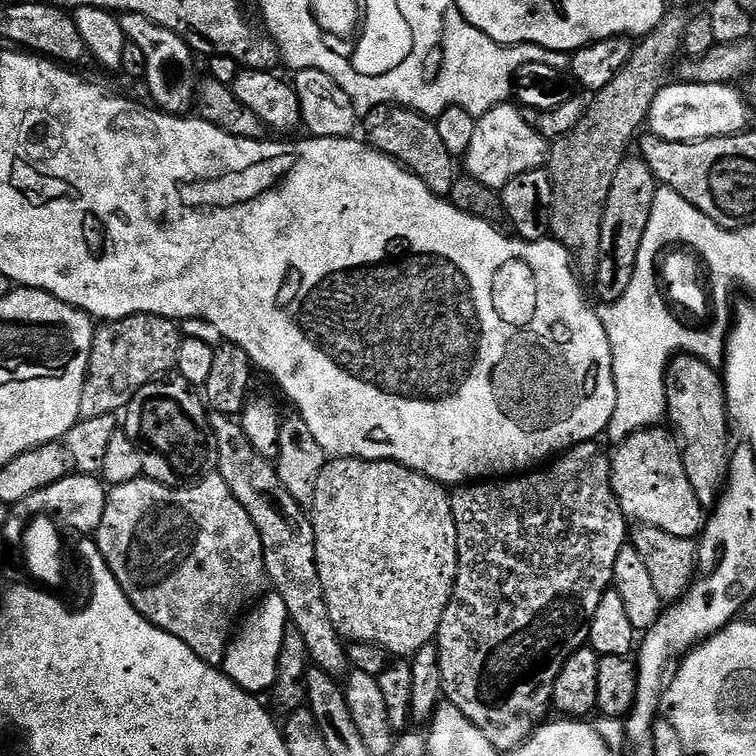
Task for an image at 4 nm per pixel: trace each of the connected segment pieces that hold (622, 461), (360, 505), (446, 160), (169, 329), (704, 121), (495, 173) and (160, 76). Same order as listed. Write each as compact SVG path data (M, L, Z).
M653 426L635 432L618 445L616 453L611 453L612 489L629 521L666 530L666 534L678 534L678 538L696 538L706 523L706 509L698 502L690 478L686 478L686 466L677 437L662 429Z
M354 456L332 458L325 463L322 474L318 474L318 490L310 505L310 519L314 530L317 550L318 574L321 575L322 590L325 591L326 606L329 607L330 618L340 632L341 637L349 641L370 642L382 646L389 654L400 658L411 657L413 652L422 646L433 643L436 631L442 622L442 614L452 597L456 585L456 568L458 566L458 530L454 522L452 497L449 489L393 460L357 460Z
M379 104L372 108L363 117L362 124L372 128L367 139L373 148L396 160L401 166L414 173L435 196L441 198L451 197L454 182L458 175L457 157L446 150L442 137L438 134L435 123L429 117L416 112L412 108L404 108L401 104Z
M138 314L101 323L92 334L90 362L80 403L80 420L123 413L142 386L167 377L175 369L181 339L177 321L164 316Z
M668 82L660 89L658 98L654 98L654 106L650 106L647 127L651 135L661 136L670 142L735 136L749 127L748 111L750 105L747 99L735 87L726 84L702 86Z
M505 102L492 108L476 121L474 138L470 142L470 150L462 158L467 175L478 178L482 186L502 189L510 178L518 178L518 174L526 174L535 168L543 169L548 162L549 141L544 139L530 122L526 122L523 111L515 108L512 102Z
M125 12L120 16L120 25L125 37L131 43L142 46L142 54L146 54L146 74L143 83L148 83L148 92L152 95L151 103L157 109L168 114L188 114L193 111L198 100L198 75L196 76L196 60L191 46L174 30L166 30L166 26L158 26L158 22L150 22L137 12Z

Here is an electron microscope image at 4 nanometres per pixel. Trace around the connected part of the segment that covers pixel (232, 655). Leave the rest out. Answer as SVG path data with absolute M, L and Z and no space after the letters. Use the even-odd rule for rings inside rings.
M273 590L269 591L243 617L242 623L235 629L234 635L229 639L222 671L242 690L253 694L267 693L276 683L278 654L282 650L284 631L289 627L290 621L285 603L282 602L278 593Z

